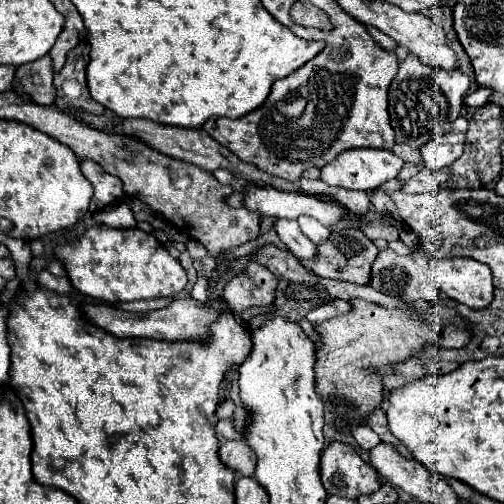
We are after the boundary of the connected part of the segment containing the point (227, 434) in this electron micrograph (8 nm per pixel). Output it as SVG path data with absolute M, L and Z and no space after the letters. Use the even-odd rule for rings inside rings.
M219 420L215 426L215 432L221 440L239 440L241 436L237 432L233 432L233 420Z

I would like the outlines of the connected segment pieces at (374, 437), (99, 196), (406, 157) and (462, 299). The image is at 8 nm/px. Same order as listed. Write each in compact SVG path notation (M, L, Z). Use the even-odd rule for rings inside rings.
M353 426L351 433L358 445L364 450L371 450L381 442L379 436L368 426Z
M81 160L81 172L93 184L93 190L95 190L95 194L91 198L91 206L89 206L91 212L123 200L121 180L117 180L117 176L111 176L107 172L103 172L103 168L97 162Z
M393 144L391 152L393 152L393 154L397 154L403 162L413 162L413 164L417 164L417 166L423 166L421 156L419 156L419 150L411 148L409 144Z
M431 258L427 276L437 290L469 308L485 308L493 300L491 270L473 258Z

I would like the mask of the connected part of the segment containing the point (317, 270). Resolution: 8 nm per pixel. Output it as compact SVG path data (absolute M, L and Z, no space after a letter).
M333 230L329 240L317 246L317 256L309 262L309 270L321 278L345 280L353 284L369 284L371 264L377 258L377 246L361 230Z

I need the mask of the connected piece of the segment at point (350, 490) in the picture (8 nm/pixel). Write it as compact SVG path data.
M333 442L321 456L321 482L327 494L359 498L375 492L381 482L377 470L363 462L359 454L341 442Z

